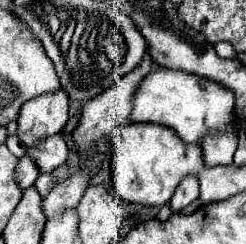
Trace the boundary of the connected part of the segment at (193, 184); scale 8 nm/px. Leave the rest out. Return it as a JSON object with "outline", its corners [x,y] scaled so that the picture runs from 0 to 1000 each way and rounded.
{"outline":[[[756,721],[732,754],[724,754],[724,770],[707,779],[707,795],[699,795],[699,811],[691,811],[691,852],[699,852],[699,869],[724,869],[724,861],[740,861],[748,844],[764,844],[780,820],[797,820],[805,811],[805,730],[789,730],[789,721]]]}

